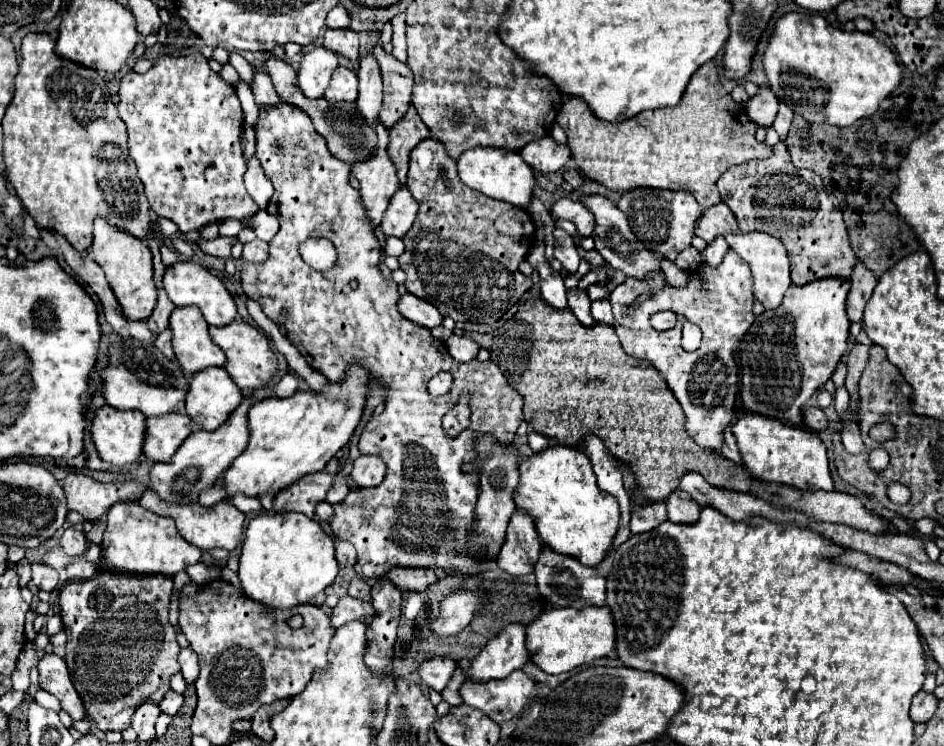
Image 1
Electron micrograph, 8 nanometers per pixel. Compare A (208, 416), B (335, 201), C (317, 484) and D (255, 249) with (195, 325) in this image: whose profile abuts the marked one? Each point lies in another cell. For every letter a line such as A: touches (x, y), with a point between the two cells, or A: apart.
A: touches (207, 368)
B: apart
C: apart
D: apart

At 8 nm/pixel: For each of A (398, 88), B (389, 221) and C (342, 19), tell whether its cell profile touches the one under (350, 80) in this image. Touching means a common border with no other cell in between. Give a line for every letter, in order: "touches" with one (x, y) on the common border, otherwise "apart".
A: apart
B: apart
C: apart

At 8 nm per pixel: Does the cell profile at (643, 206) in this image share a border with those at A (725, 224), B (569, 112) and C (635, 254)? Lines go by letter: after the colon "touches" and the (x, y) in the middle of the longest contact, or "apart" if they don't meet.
A: touches (696, 220)
B: touches (668, 189)
C: touches (635, 234)

